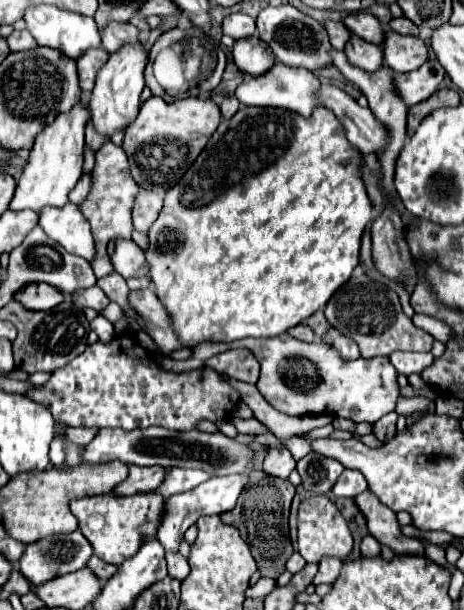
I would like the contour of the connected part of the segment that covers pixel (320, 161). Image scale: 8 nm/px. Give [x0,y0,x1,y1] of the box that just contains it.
[146,106,372,348]

